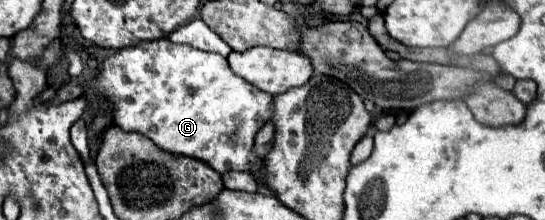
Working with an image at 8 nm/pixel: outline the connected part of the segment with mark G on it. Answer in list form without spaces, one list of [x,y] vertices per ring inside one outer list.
[[[168,38],[142,42],[134,48],[124,48],[118,54],[110,56],[98,76],[92,80],[92,86],[100,90],[114,108],[114,124],[128,132],[140,132],[148,136],[160,150],[170,154],[182,154],[198,158],[212,166],[218,174],[238,170],[254,172],[258,182],[262,180],[264,160],[256,158],[252,152],[254,136],[272,116],[272,98],[270,94],[258,90],[250,82],[236,76],[228,60],[220,54],[202,52],[192,46],[174,44]]]

